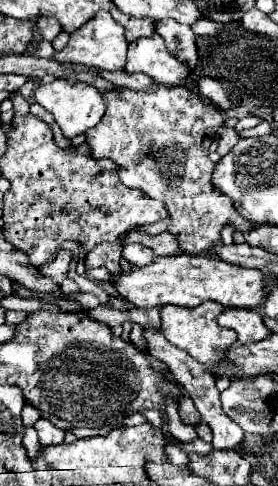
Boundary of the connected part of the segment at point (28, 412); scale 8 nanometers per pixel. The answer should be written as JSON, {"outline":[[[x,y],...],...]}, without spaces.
{"outline":[[[26,404],[26,406],[24,406],[24,410],[22,410],[24,426],[34,426],[38,418],[40,418],[40,410],[38,410],[38,408],[34,408],[34,406],[30,406],[30,404]]]}

